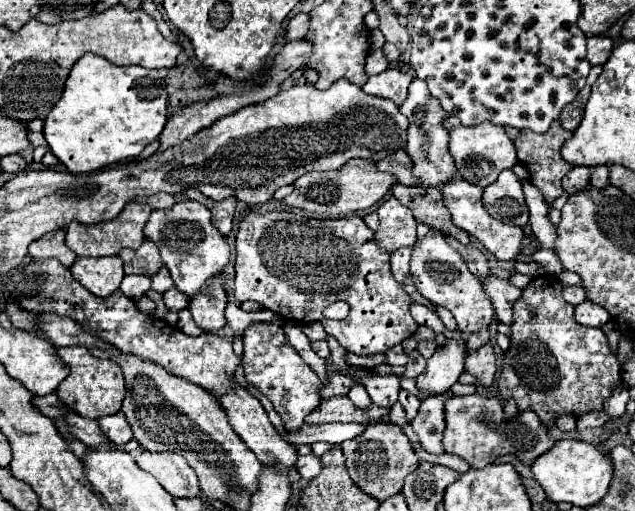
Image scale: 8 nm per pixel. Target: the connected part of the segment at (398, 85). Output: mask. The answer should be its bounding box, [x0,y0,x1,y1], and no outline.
[362,69,412,107]

